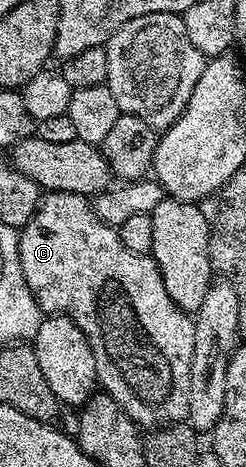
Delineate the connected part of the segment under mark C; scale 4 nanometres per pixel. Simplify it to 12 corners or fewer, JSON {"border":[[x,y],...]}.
{"border":[[91,199],[18,235],[43,315],[142,428],[188,412],[194,319]]}

